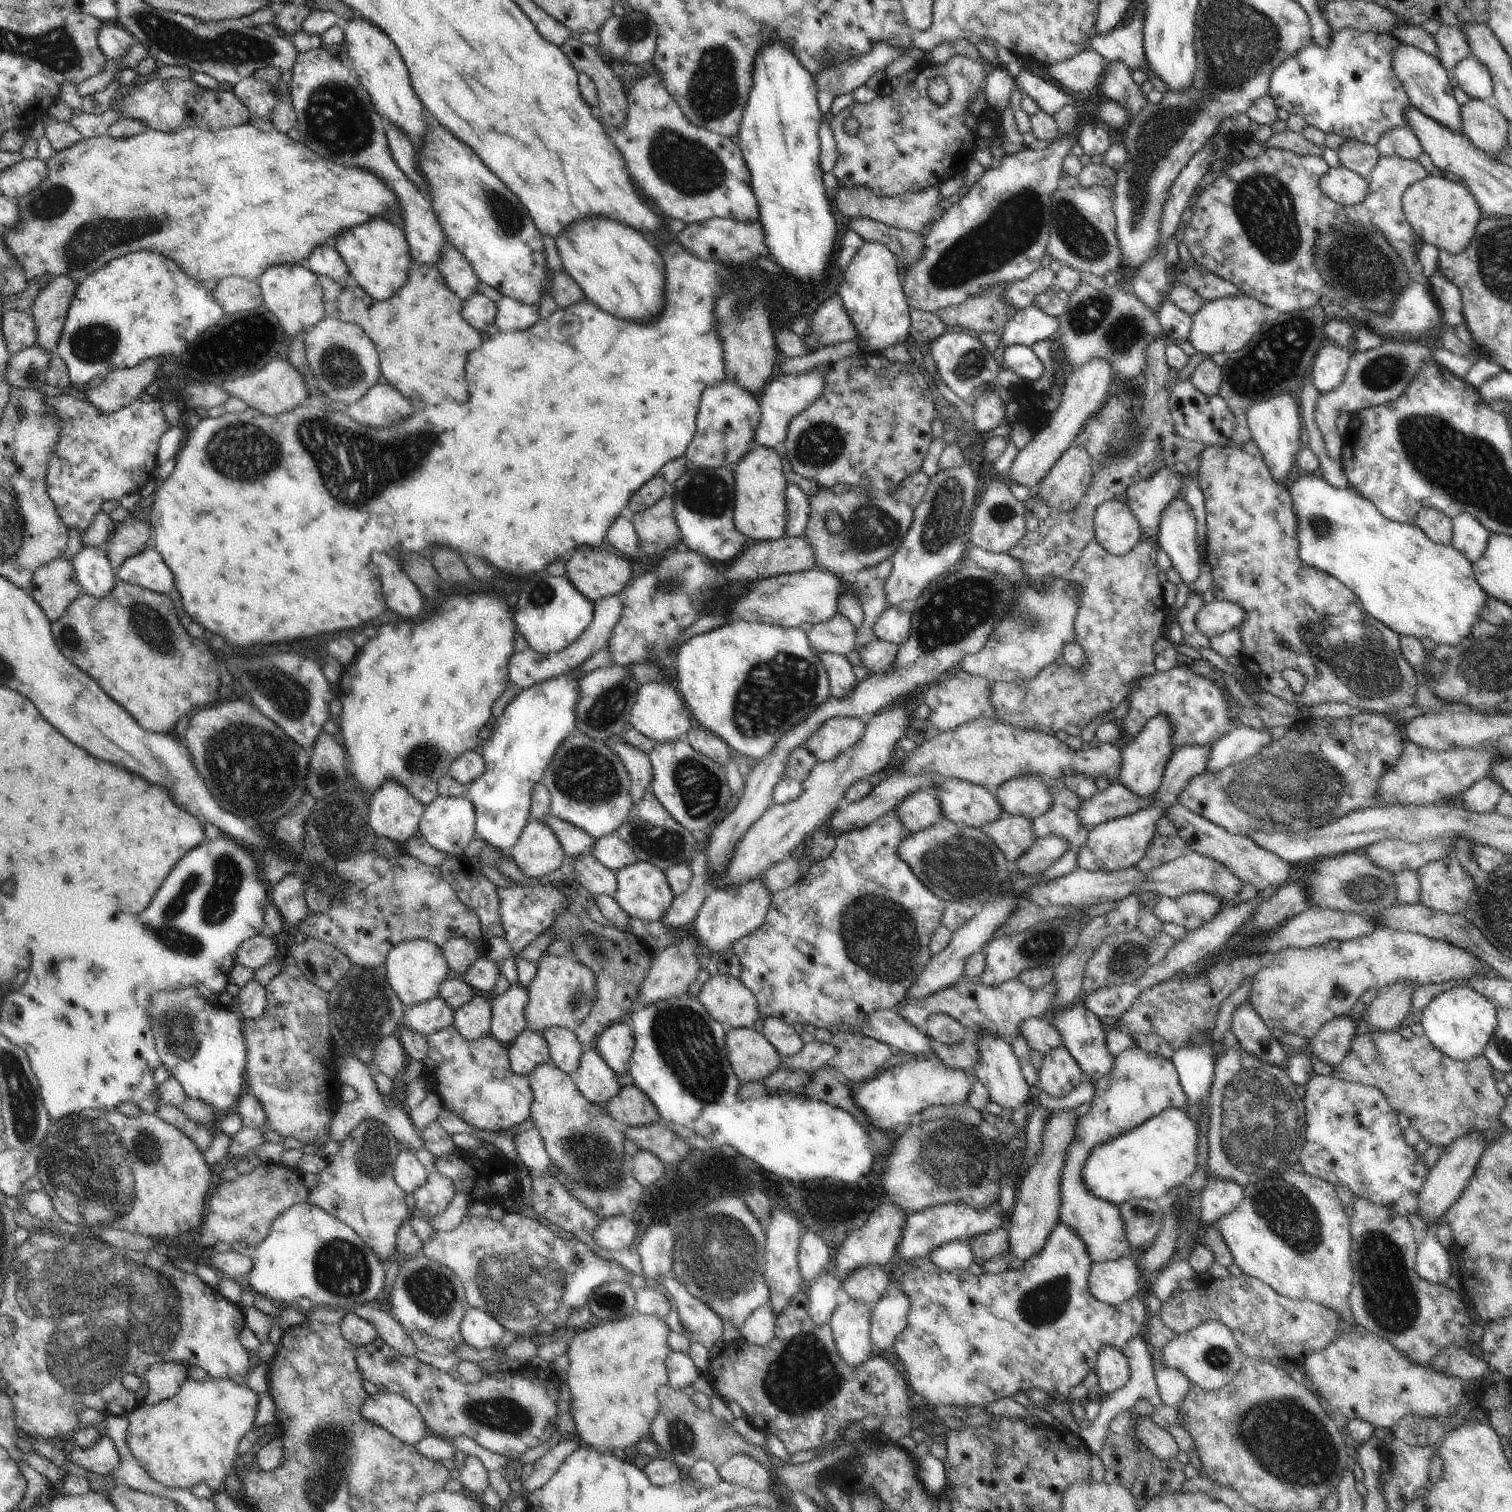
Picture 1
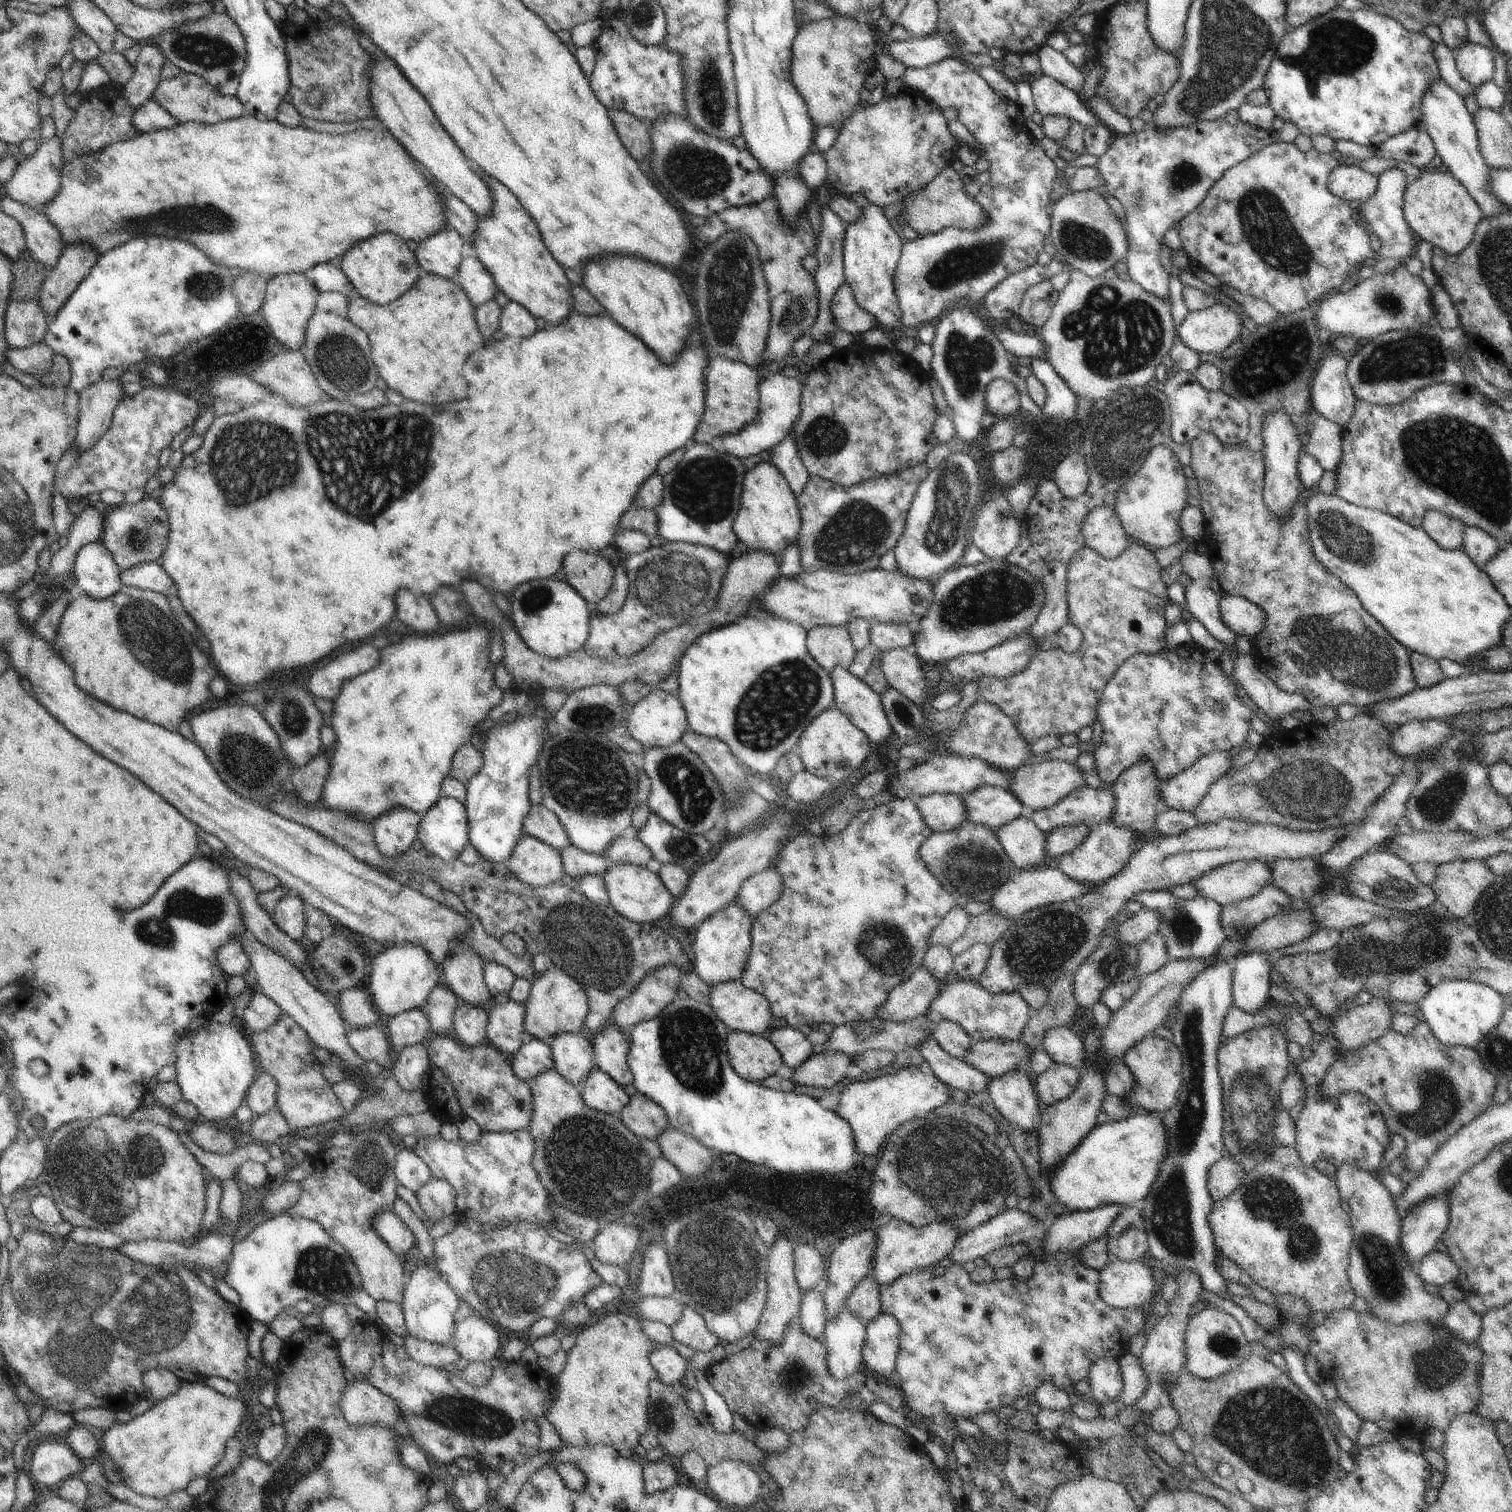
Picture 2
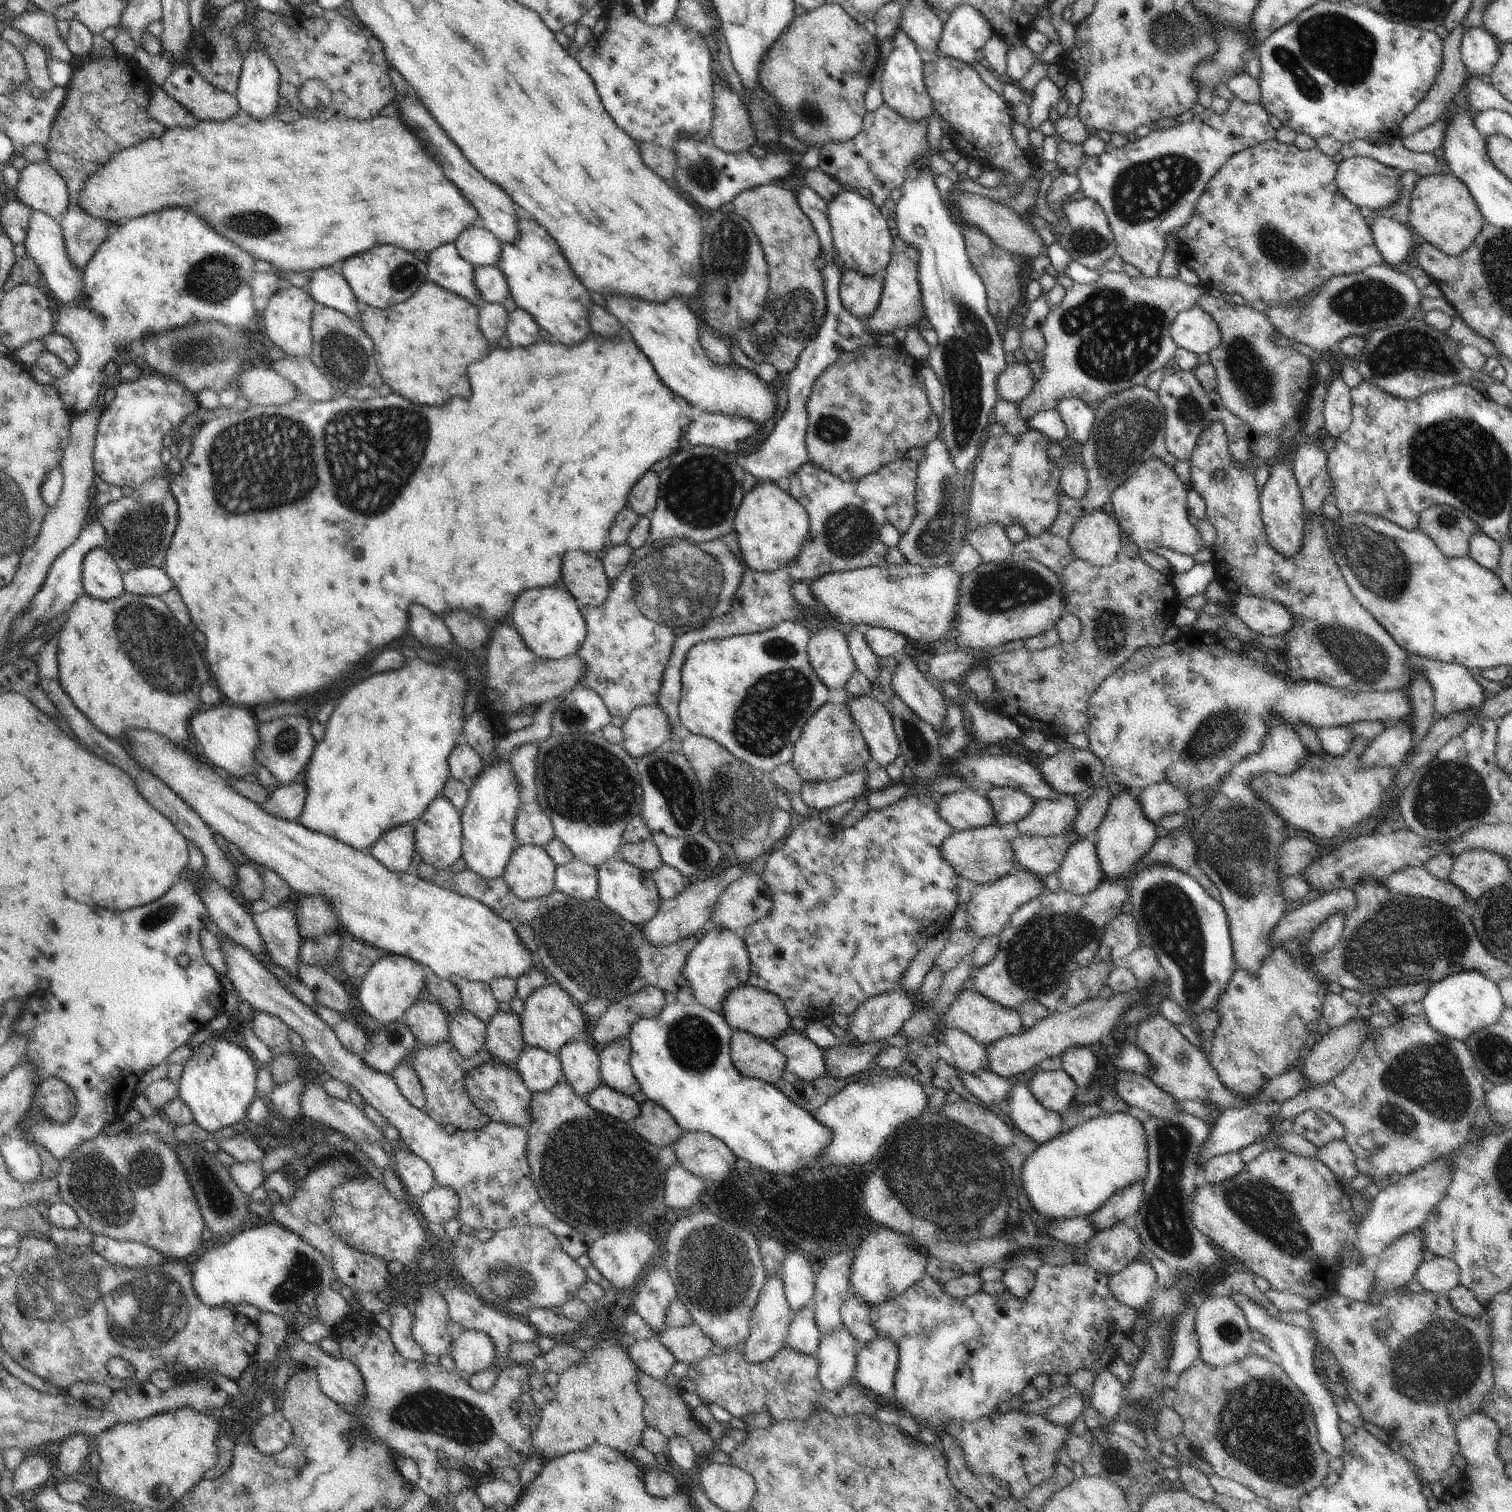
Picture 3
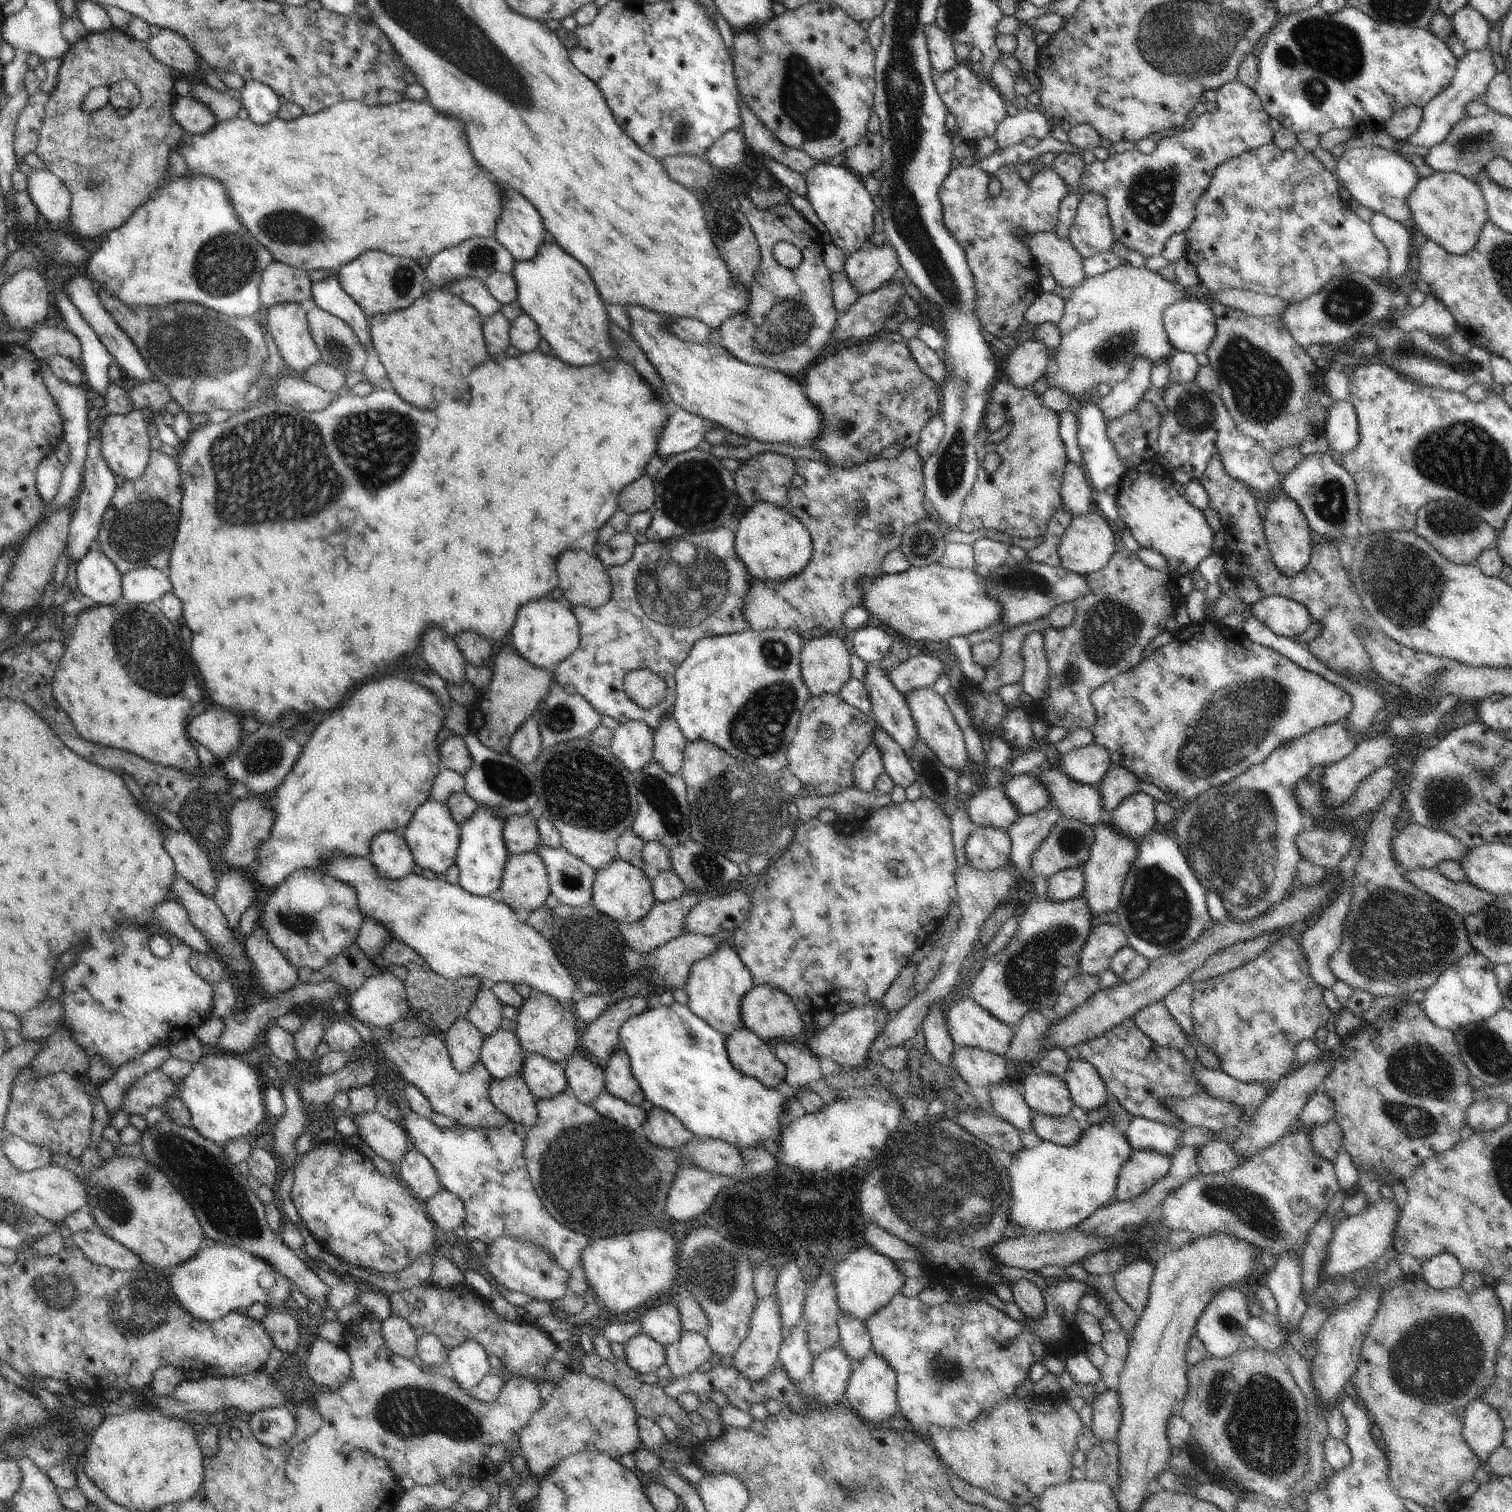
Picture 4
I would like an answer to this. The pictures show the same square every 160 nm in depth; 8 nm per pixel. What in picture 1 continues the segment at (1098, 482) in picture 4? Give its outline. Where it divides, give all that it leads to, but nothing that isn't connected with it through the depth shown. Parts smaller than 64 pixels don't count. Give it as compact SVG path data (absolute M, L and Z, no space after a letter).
M1012 344L1008 348L1000 348L997 353L1001 364L1012 370L1022 380L1038 380L1045 367L1030 346Z

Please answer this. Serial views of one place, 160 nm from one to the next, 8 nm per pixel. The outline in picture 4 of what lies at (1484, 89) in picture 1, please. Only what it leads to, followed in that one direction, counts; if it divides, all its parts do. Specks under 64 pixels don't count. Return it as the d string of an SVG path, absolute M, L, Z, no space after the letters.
M1470 5L1461 8L1452 18L1453 32L1468 52L1482 51L1490 42L1488 21Z

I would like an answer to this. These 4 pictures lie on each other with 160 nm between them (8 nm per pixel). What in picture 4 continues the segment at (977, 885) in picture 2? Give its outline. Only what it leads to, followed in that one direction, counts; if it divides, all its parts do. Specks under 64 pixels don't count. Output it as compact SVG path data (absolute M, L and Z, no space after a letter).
M976 826L964 844L968 864L979 871L999 871L1011 862L1008 833L998 827Z

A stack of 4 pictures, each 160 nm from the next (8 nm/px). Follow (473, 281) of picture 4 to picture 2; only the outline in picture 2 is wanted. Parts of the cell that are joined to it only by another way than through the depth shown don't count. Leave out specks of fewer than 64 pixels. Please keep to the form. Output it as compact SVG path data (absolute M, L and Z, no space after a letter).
M449 224L438 233L418 243L414 251L416 260L424 272L443 276L457 282L464 240Z

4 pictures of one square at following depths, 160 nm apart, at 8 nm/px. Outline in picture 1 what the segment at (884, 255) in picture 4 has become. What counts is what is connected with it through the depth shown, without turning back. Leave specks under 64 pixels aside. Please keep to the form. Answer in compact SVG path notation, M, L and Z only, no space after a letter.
M838 294L826 299L813 317L809 322L810 336L803 338L806 348L810 350L837 346L842 342L854 341L858 336L856 326L852 324L852 318Z

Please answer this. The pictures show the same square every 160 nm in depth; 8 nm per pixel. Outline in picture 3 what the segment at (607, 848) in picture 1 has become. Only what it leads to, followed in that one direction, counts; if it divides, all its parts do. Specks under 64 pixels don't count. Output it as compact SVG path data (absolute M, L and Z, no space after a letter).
M651 837L636 844L623 842L617 857L646 872L655 871L663 863L658 847Z

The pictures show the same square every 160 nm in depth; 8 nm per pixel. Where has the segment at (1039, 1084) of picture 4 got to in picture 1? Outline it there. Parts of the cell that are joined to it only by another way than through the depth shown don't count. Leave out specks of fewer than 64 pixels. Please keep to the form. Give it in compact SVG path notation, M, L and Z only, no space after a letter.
M1062 1045L1052 1052L1044 1054L1039 1069L1039 1088L1055 1098L1064 1098L1080 1083L1084 1082L1084 1074L1078 1062Z

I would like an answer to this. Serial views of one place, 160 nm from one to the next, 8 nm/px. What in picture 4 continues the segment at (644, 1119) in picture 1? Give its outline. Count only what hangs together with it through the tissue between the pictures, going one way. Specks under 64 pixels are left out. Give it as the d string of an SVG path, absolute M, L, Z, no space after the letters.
M653 1106L640 1126L640 1133L653 1145L663 1149L678 1149L695 1137L676 1116L663 1108Z

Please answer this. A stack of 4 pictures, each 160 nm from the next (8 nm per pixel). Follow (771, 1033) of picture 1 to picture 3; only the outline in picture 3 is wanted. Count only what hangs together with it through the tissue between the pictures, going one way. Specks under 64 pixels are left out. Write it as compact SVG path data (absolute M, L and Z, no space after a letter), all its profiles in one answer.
M790 1030L773 1040L773 1044L786 1057L785 1069L801 1081L813 1081L826 1074L823 1050L804 1033Z

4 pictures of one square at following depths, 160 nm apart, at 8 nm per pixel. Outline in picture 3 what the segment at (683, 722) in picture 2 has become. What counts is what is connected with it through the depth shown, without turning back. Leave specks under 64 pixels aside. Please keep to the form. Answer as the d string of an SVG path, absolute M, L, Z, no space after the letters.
M656 703L635 708L623 724L624 748L633 758L666 748L671 736L667 712Z

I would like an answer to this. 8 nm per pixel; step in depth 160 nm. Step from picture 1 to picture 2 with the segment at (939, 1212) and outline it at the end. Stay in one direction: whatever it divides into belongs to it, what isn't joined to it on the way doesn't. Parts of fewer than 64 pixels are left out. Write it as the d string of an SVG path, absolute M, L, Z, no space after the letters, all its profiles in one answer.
M894 1217L886 1226L877 1230L877 1249L871 1267L876 1270L874 1280L879 1286L889 1285L903 1274L932 1268L938 1263L946 1263L946 1257L960 1237L961 1232L948 1221L933 1220L916 1228Z

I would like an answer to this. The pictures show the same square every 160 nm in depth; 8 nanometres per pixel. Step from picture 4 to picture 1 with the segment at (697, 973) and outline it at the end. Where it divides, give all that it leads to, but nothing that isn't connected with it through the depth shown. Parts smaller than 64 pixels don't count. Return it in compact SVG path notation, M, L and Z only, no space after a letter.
M761 876L742 886L711 889L691 925L691 931L696 935L699 944L707 947L711 954L724 954L736 940L760 928L772 902L772 896L770 888L764 884L764 878Z

